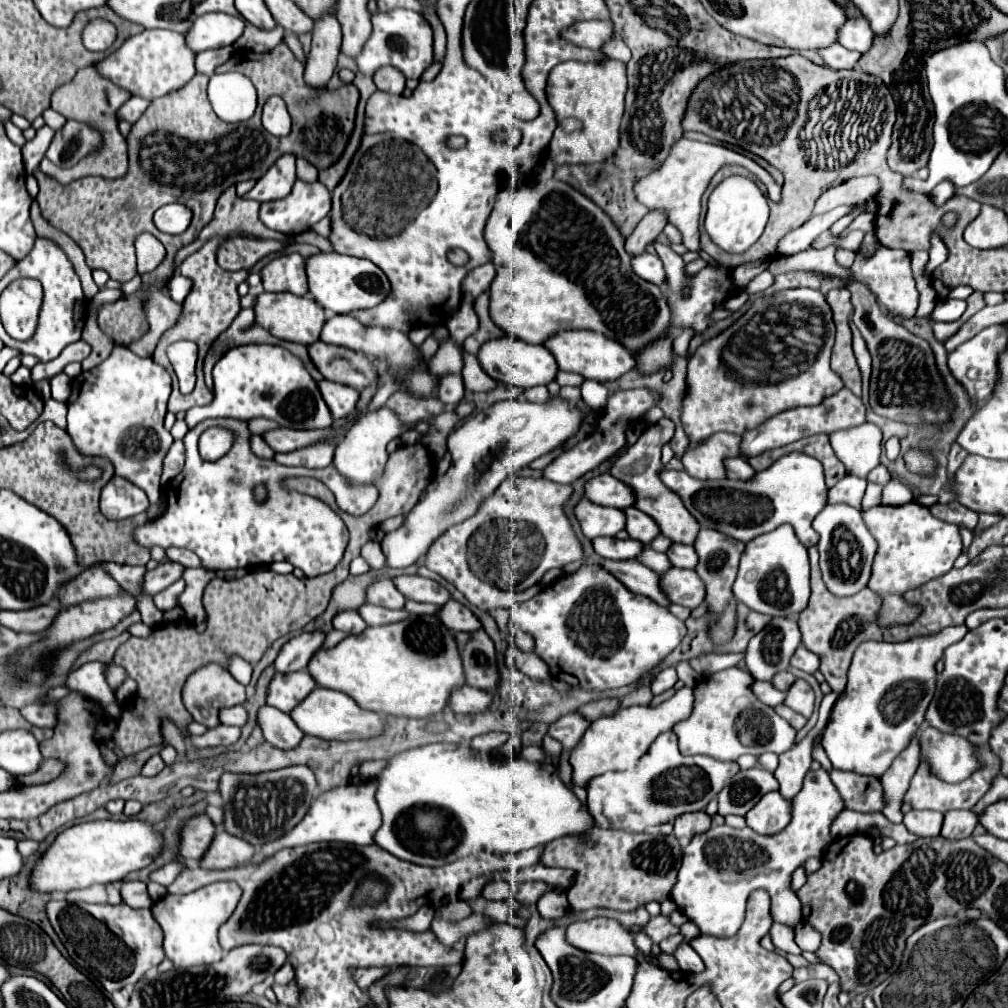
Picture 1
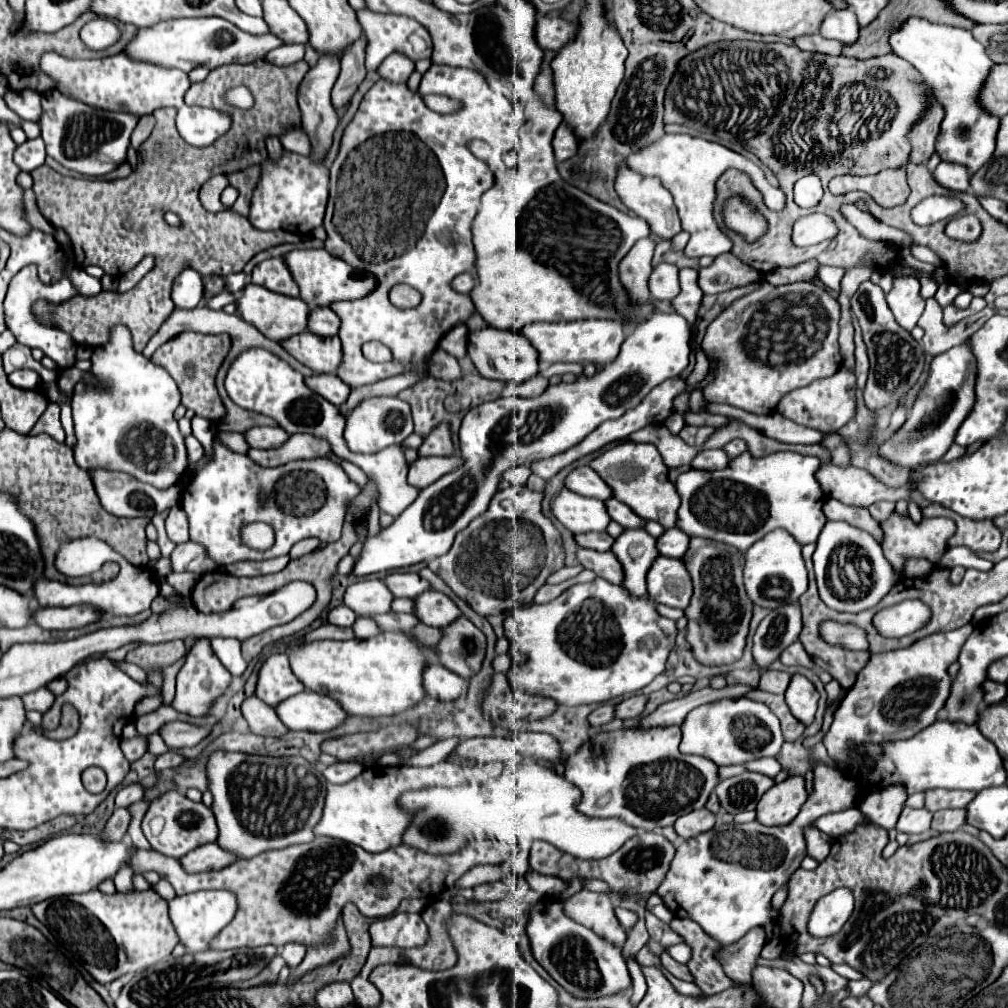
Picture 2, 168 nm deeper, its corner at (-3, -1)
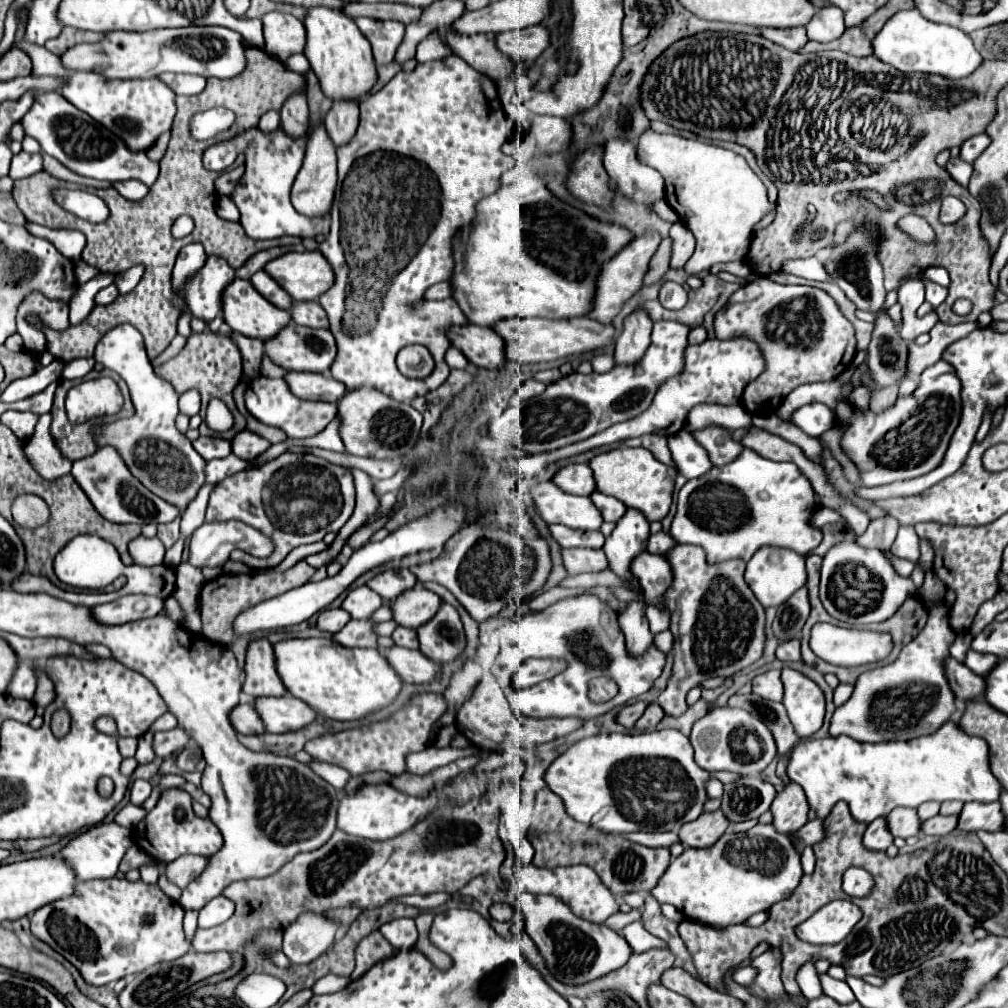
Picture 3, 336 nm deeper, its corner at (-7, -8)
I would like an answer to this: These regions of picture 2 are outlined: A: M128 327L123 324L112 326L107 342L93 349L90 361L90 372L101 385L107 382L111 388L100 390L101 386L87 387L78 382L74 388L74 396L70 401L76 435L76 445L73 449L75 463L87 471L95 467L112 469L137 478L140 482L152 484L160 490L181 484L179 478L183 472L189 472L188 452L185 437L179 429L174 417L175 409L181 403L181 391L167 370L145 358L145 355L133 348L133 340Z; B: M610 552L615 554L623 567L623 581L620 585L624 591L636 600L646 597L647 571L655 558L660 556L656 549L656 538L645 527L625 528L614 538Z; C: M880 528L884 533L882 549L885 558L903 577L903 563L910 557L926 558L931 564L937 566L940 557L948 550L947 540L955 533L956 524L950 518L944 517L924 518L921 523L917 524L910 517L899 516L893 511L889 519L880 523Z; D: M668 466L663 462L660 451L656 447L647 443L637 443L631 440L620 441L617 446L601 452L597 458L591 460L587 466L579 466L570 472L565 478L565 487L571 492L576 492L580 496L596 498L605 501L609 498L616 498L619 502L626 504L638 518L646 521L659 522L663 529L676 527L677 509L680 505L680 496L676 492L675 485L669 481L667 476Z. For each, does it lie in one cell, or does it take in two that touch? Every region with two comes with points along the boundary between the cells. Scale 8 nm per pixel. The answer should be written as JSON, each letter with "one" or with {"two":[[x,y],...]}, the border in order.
{"A":"one","B":"one","C":"one","D":{"two":[[588,464],[610,489],[612,496]]}}

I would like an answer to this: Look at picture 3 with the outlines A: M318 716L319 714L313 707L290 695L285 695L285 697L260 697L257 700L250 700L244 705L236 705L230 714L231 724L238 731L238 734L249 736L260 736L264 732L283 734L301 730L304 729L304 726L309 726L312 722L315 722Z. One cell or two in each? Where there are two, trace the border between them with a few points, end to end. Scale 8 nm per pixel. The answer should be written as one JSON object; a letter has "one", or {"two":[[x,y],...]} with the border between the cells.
{"A":{"two":[[253,700],[254,707],[266,731]]}}

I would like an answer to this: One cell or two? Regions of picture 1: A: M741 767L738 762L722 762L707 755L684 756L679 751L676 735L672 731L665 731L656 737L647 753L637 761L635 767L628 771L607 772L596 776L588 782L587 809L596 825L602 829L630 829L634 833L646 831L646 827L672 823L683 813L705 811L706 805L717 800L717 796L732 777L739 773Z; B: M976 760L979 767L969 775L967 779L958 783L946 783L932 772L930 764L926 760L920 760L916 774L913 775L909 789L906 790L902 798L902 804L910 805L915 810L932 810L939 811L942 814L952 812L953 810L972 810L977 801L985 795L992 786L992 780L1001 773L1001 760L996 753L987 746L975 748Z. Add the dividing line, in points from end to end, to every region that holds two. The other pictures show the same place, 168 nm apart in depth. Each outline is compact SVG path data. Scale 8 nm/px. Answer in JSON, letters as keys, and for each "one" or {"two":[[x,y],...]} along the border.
{"A":"one","B":"one"}

